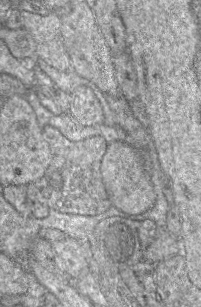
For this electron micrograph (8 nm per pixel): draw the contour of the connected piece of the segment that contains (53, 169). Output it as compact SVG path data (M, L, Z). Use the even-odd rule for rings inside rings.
M51 125L43 127L43 135L50 147L50 164L40 179L26 185L29 199L67 214L94 216L107 211L112 202L101 175L107 141L102 136L93 136L73 142Z

